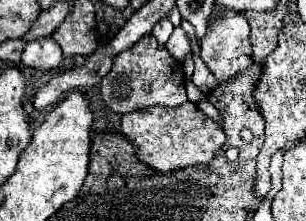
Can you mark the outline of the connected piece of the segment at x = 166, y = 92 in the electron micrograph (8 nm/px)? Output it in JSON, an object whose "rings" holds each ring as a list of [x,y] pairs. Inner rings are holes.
{"rings":[[[152,34],[144,36],[134,48],[114,58],[112,70],[100,82],[100,90],[102,90],[102,98],[106,106],[118,114],[128,114],[132,110],[148,108],[154,104],[174,108],[188,102],[186,88],[184,88],[182,62],[172,58],[166,46],[158,44],[158,40]]]}

